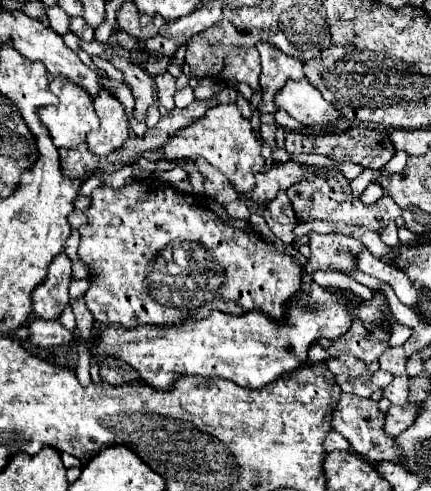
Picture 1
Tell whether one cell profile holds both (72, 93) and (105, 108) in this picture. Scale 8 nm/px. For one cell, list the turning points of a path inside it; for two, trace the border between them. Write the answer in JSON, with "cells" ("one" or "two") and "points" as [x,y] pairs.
{"cells":"two","points":[[87,143],[87,135],[100,127],[100,119],[93,105],[94,97]]}

